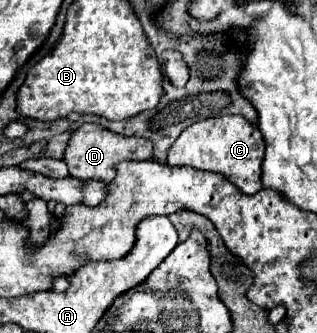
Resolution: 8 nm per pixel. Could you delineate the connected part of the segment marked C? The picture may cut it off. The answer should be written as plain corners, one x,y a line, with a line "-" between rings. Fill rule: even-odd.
215,116
191,124
175,140
167,154
169,166
191,166
197,170
211,170
223,174
241,192
255,194
261,186
261,162
265,142
255,124
249,124
243,116

